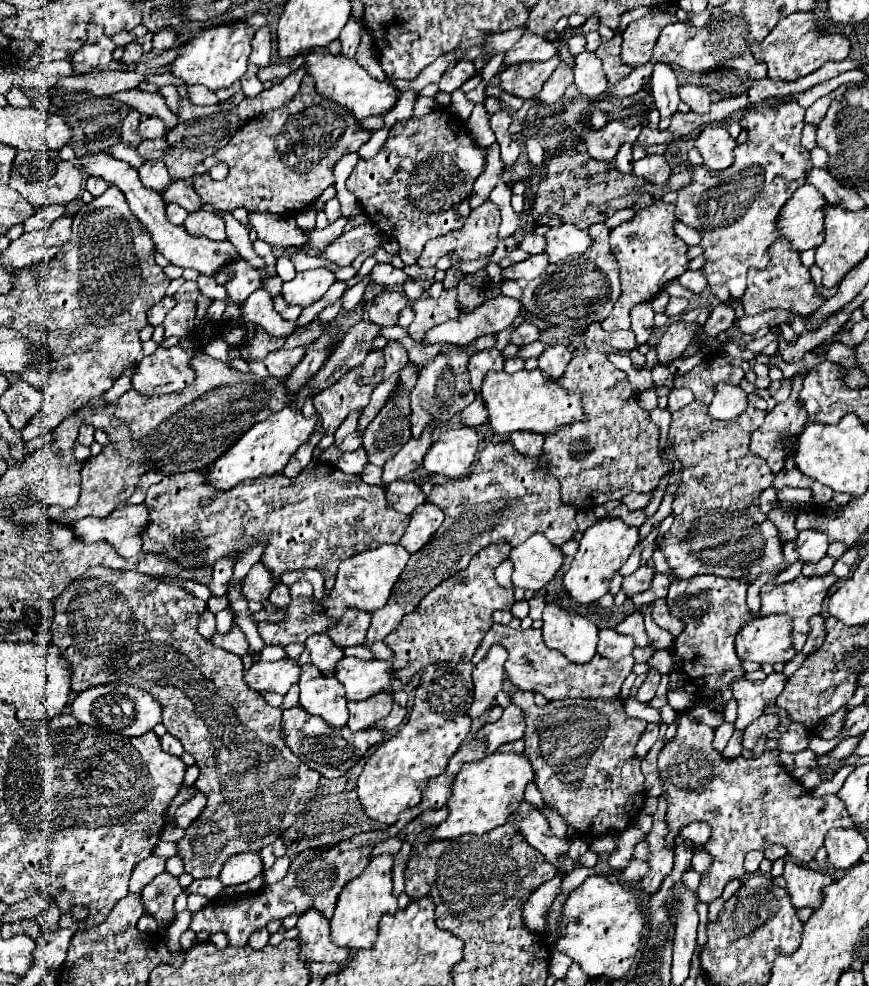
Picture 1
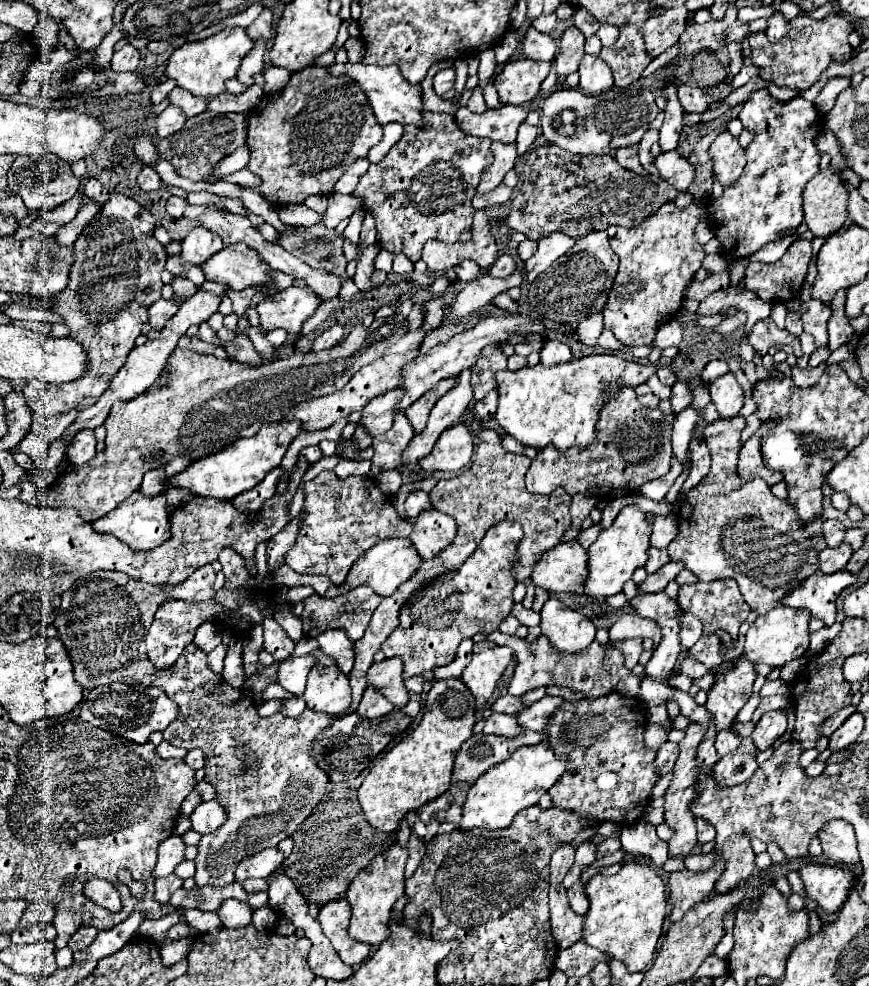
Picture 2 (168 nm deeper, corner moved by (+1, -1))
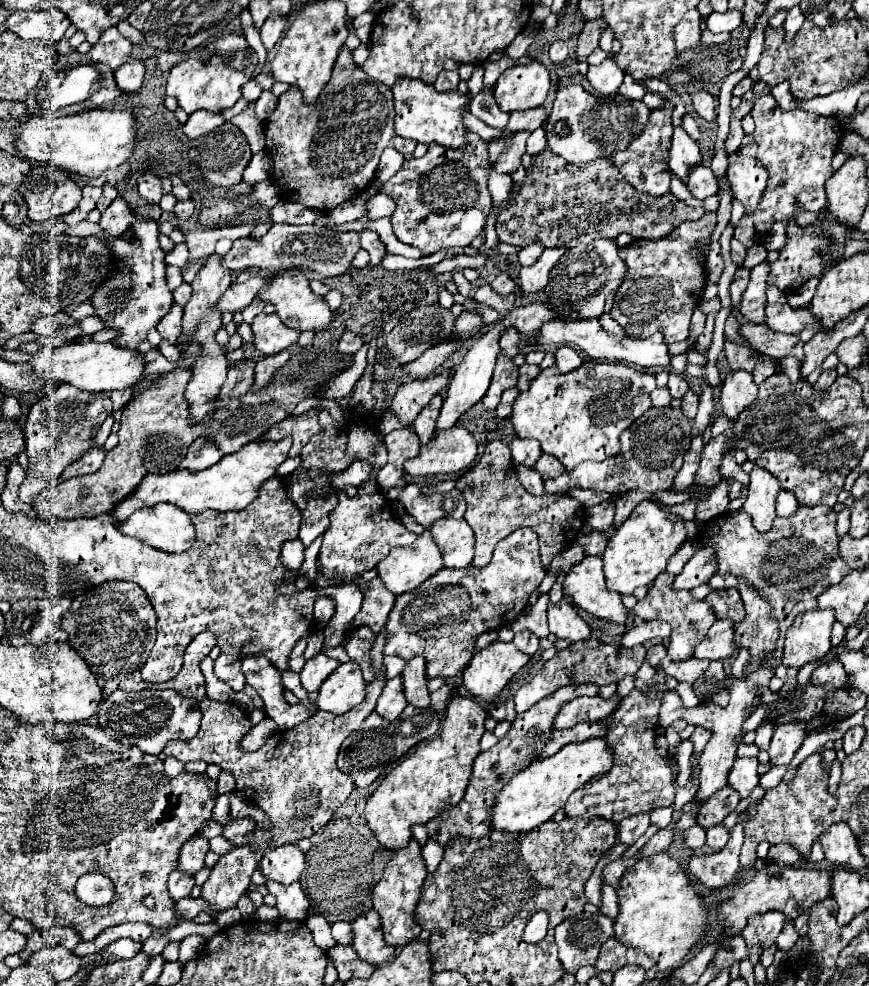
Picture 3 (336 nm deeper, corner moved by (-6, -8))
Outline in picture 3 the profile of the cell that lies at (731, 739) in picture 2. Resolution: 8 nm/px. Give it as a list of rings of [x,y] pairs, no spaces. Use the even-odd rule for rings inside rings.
[[[738,758],[730,776],[728,784],[740,792],[742,798],[750,794],[750,790],[758,784],[760,774],[758,774],[758,760],[756,758]]]

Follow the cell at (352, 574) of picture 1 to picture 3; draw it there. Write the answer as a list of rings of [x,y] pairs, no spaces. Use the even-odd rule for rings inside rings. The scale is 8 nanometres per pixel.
[[[428,530],[420,534],[412,546],[392,548],[376,566],[378,578],[394,596],[414,590],[440,568],[444,568],[442,556]]]

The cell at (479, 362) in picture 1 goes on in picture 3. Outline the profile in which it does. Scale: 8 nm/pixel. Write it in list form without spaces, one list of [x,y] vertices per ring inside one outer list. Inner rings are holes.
[[[500,352],[496,368],[494,368],[492,382],[490,382],[490,388],[488,388],[486,396],[482,398],[484,406],[488,410],[494,410],[498,406],[498,402],[500,402],[502,392],[508,390],[508,388],[514,388],[516,380],[518,380],[518,366],[510,358],[506,358],[504,352]]]

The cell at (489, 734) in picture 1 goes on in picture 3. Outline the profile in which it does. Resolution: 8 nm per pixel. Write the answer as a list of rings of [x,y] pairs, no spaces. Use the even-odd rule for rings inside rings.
[[[580,696],[576,700],[570,700],[556,714],[552,730],[566,730],[576,726],[578,722],[588,722],[588,720],[596,722],[608,716],[608,712],[612,712],[612,708],[616,708],[618,702],[620,702],[618,696],[612,696],[610,700],[602,700],[600,696],[592,696],[592,698]]]

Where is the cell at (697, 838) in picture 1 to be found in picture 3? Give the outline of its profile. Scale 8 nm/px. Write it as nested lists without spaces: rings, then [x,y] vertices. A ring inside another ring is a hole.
[[[716,824],[716,826],[712,826],[712,828],[708,828],[706,830],[706,844],[714,850],[714,852],[718,852],[720,848],[724,848],[724,844],[728,842],[728,832],[724,830],[724,826],[722,824]]]

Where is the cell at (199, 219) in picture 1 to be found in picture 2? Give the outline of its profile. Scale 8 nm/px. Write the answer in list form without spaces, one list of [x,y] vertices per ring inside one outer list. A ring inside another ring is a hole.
[[[205,227],[193,229],[185,239],[183,239],[183,251],[181,251],[181,261],[189,265],[201,265],[213,253],[219,253],[223,249],[223,241],[217,237],[217,233],[211,233]]]

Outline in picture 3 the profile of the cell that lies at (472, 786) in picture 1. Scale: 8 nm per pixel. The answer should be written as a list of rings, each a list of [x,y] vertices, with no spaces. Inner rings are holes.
[[[602,738],[574,742],[560,748],[554,756],[536,760],[528,768],[516,772],[508,784],[496,794],[490,814],[490,828],[500,832],[528,832],[554,816],[556,810],[564,808],[568,796],[586,784],[592,776],[608,772],[612,766],[612,754]]]

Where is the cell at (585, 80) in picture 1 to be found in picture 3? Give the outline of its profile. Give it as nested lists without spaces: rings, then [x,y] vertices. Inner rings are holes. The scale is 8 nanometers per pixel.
[[[606,58],[602,64],[598,66],[588,66],[588,74],[586,74],[590,86],[600,92],[602,96],[610,96],[618,90],[618,86],[622,84],[624,74],[620,72],[620,68],[616,68],[612,58]]]

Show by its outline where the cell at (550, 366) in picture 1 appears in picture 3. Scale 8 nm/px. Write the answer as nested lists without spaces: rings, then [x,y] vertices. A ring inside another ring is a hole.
[[[570,346],[558,348],[554,356],[556,356],[556,366],[558,366],[558,370],[560,370],[562,374],[576,370],[576,368],[584,362],[584,360],[580,358],[580,354],[578,354],[574,348],[570,348]]]

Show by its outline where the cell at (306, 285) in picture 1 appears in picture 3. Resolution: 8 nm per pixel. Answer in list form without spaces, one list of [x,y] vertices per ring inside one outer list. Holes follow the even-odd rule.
[[[258,314],[252,322],[252,330],[256,336],[254,346],[266,356],[274,356],[292,346],[300,336],[300,330],[282,326],[282,320],[276,314]]]

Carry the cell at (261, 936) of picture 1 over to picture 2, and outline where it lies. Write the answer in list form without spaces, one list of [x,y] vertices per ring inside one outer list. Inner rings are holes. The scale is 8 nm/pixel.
[[[269,903],[253,911],[253,925],[255,925],[259,931],[271,929],[271,927],[277,923],[277,919],[279,919],[279,915],[269,907]]]

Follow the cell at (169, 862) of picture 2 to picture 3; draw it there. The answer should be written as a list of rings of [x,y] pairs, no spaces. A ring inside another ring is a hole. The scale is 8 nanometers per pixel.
[[[192,836],[180,848],[176,870],[184,872],[184,874],[194,874],[196,870],[200,870],[204,866],[204,854],[206,852],[208,852],[208,840],[200,838],[200,836]]]

